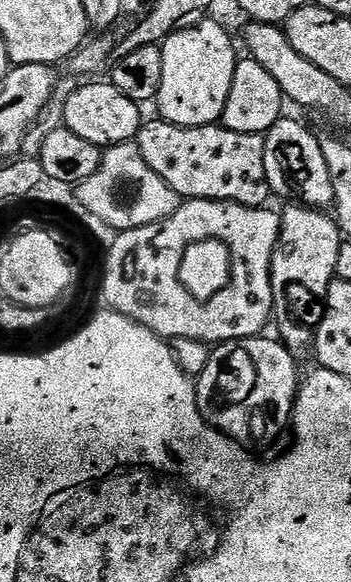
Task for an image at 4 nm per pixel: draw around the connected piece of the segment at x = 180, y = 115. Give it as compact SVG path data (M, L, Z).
M203 17L192 27L180 26L163 40L161 50L161 89L158 114L178 127L209 127L223 118L229 85L237 62L235 47L231 44L232 32L213 18Z

